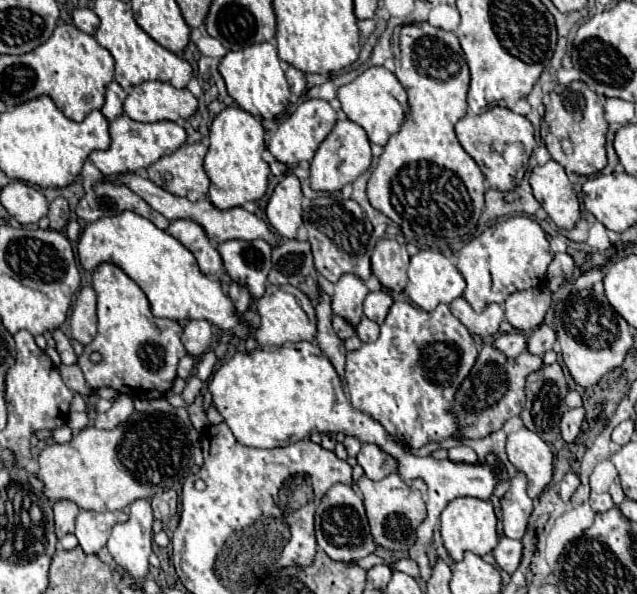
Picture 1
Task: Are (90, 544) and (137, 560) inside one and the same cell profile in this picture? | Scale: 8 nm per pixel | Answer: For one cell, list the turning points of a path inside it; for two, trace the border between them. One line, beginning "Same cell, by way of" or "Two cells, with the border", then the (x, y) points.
Two cells, with the border (107, 547), (107, 541), (110, 537), (112, 528), (119, 521), (127, 520), (126, 510)

